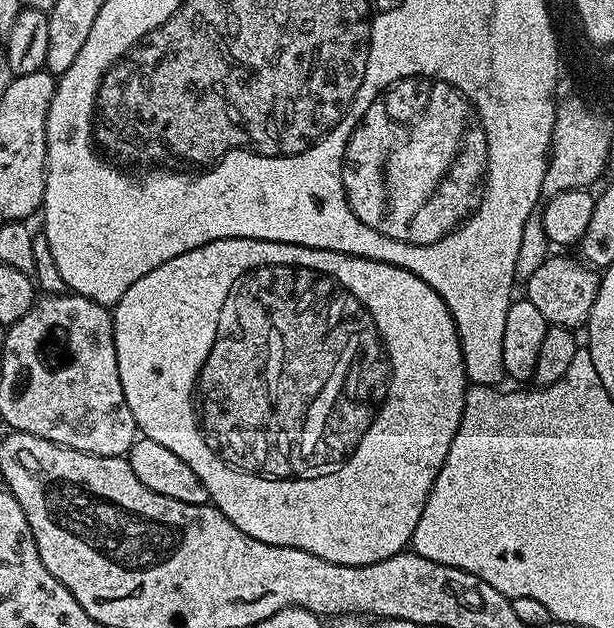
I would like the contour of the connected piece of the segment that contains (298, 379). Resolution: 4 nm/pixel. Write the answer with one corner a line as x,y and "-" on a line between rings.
218,239
212,243
201,245
197,249
189,249
189,253
181,253
181,257
173,257
173,261
165,261
153,269
153,273
145,273
141,281
133,281
129,289
125,289
125,297
113,308
115,321
115,352
117,353
117,373
121,377
121,389
125,393
125,401
133,413
133,421
141,432
142,438
157,441
157,445
165,445
169,453
177,453
197,477
201,477
201,485
205,485
207,498
216,509
241,533
253,537
257,541
265,541
265,545
281,545
301,549
305,553
313,553
313,557
321,557
321,561
333,561
337,565
373,565
377,561
385,561
385,557
398,555
410,544
413,533
417,529
417,521
421,521
421,513
425,509
425,501
433,489
433,481
437,481
437,473
441,473
441,465
445,465
445,457
449,457
449,445
453,445
453,437
457,437
457,425
461,425
461,417
465,409
465,393
469,380
465,373
465,365
461,357
459,334
455,328
453,317
441,301
441,297
421,277
409,273
409,269
401,269
397,265
389,265
385,261
373,261
356,255
346,255
325,249
309,249
292,243
277,241
261,241
260,239

